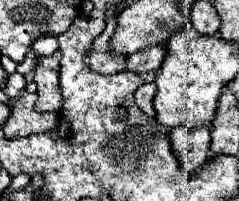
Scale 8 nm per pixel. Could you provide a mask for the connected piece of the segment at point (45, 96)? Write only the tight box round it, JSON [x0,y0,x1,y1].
[34,51,62,111]

